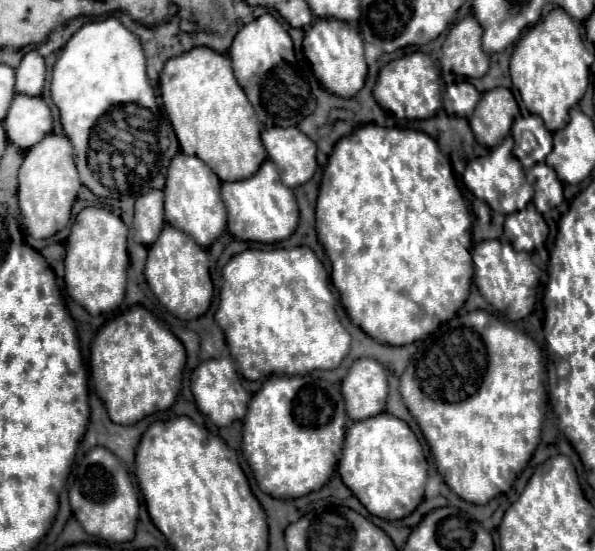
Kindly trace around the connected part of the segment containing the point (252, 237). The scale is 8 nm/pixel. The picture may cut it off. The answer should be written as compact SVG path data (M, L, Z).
M266 160L260 170L246 180L224 182L220 194L228 210L228 230L244 242L282 242L298 226L298 204L294 192L280 182L278 170L270 160Z

